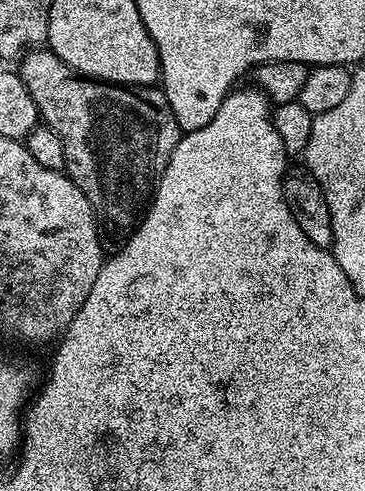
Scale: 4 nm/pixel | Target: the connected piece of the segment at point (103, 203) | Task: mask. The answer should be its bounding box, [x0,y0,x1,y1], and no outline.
[18,47,181,230]

